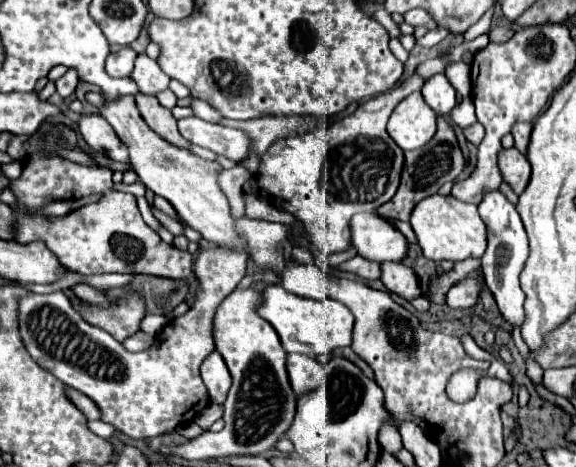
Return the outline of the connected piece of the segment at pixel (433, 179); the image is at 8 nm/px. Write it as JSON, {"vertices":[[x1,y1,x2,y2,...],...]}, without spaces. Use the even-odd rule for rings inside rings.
{"vertices":[[439,115,439,119,437,119,437,133,433,135,433,139,423,149,405,153,405,169,403,169,403,175,401,175,401,185,397,189,397,195,379,209,379,215,381,217,389,217,389,219,409,221,411,211,413,211,413,207,419,201,435,195,437,189,443,183,455,181,463,169,465,169,465,157,461,153,459,141,455,137,455,129,453,129,453,125,445,117]]}

